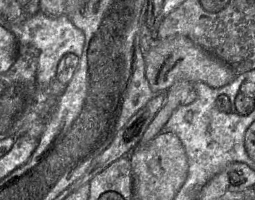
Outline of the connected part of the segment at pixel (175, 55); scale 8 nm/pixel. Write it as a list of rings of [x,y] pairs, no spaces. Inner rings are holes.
[[[176,35],[167,39],[155,38],[150,49],[144,53],[145,58],[145,75],[153,92],[165,93],[175,82],[187,80],[192,83],[203,82],[213,88],[221,88],[236,78],[233,70],[220,59],[208,54],[189,38],[183,35]]]

